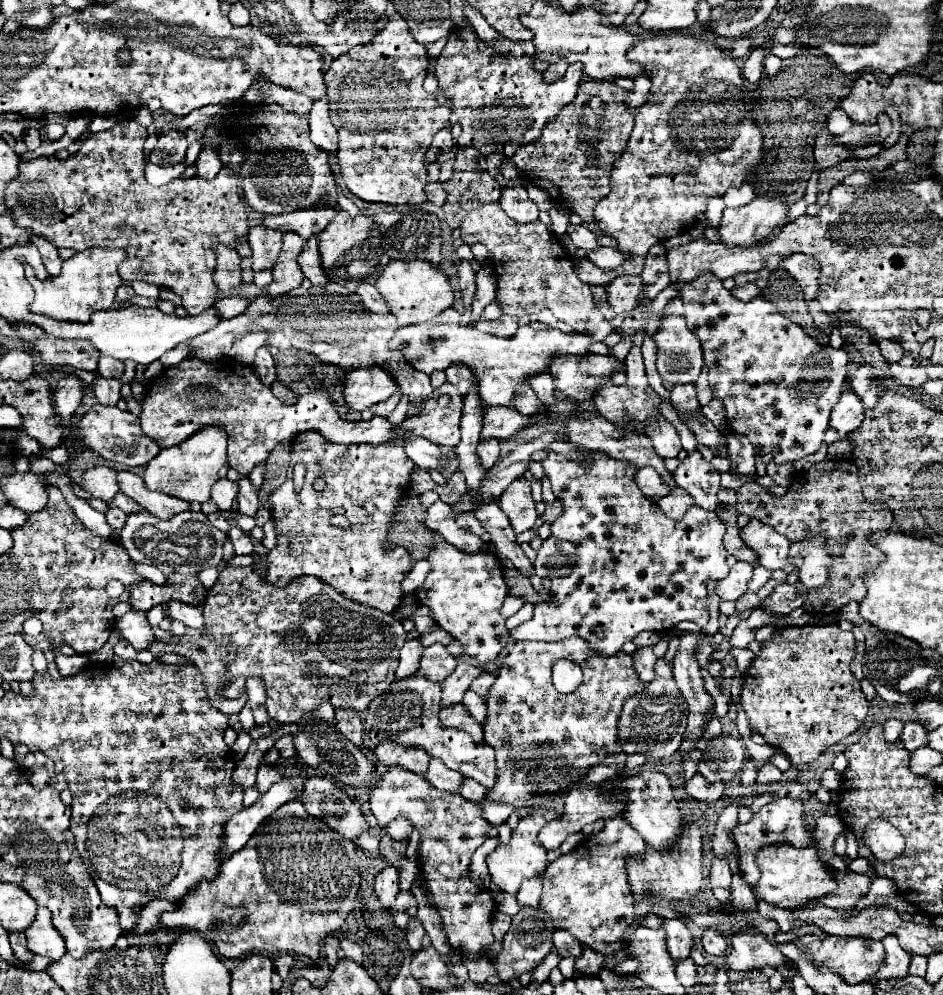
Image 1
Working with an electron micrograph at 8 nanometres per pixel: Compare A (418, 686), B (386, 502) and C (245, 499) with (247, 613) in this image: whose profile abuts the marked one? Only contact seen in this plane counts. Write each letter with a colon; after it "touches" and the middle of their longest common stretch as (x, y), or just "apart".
A: touches (379, 694)
B: touches (324, 582)
C: apart

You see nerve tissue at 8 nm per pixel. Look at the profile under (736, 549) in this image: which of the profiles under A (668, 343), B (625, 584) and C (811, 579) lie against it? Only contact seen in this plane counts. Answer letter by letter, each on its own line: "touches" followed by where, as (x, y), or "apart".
A: apart
B: touches (723, 542)
C: apart

